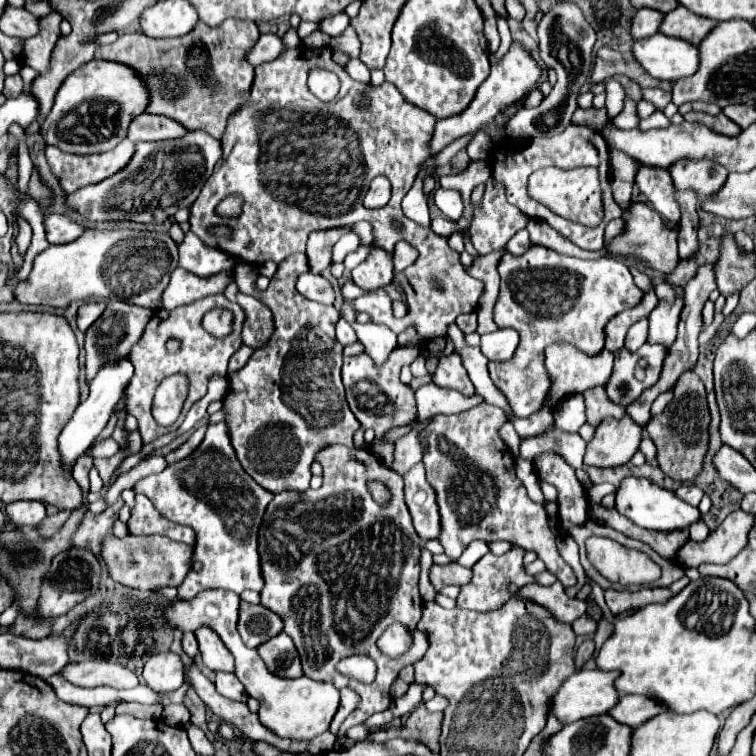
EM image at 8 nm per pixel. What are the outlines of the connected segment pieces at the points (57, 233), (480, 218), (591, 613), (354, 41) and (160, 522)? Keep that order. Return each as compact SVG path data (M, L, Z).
M48 214L44 220L46 228L46 240L50 244L66 244L78 238L84 230L72 222L68 216L58 216L58 214Z
M490 176L490 180L486 182L486 192L480 204L472 204L474 212L472 212L472 224L470 224L470 240L476 248L479 255L486 255L488 252L500 250L508 244L508 240L522 228L526 228L528 224L528 216L522 214L516 206L506 202L506 186L502 182L498 182L494 176Z
M586 598L586 604L588 604L586 616L598 624L598 622L604 618L604 614L602 614L602 608L596 604L596 600L594 600L594 598Z
M348 26L340 36L332 38L328 46L332 50L340 50L340 52L348 54L350 58L358 58L358 54L360 54L360 42L358 42L358 36L354 34L352 26Z
M136 494L136 506L132 508L132 516L128 520L130 534L162 534L168 538L174 538L176 542L194 544L194 532L188 526L178 526L174 522L168 522L154 510L150 500L142 494Z

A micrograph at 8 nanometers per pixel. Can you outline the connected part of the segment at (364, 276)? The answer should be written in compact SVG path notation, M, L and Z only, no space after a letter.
M372 248L370 256L352 270L352 280L362 290L378 290L392 280L392 256L380 248Z

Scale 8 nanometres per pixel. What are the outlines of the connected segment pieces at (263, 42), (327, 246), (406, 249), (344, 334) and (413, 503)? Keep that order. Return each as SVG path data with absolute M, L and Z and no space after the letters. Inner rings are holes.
M262 34L258 38L256 46L252 46L246 52L246 60L248 60L248 64L258 66L262 62L274 60L282 50L284 50L284 44L282 44L282 38L280 36L276 36L276 34Z
M334 228L334 230L322 230L322 232L312 232L308 238L308 248L306 248L306 256L308 256L308 264L310 264L310 272L314 274L322 274L328 266L330 266L330 250L334 246L334 242L338 242L338 238L342 234L350 232L350 228Z
M398 242L396 244L396 250L394 250L394 268L396 270L402 270L402 268L406 268L406 266L410 266L414 260L416 260L416 250L410 246L410 244L406 244L406 242Z
M338 320L338 324L336 324L336 340L342 344L342 346L350 346L350 344L354 344L358 338L356 338L356 334L354 334L354 328L346 322L346 320Z
M418 464L404 476L404 494L410 508L414 528L422 540L438 538L440 514L436 504L436 494L424 476L424 466Z

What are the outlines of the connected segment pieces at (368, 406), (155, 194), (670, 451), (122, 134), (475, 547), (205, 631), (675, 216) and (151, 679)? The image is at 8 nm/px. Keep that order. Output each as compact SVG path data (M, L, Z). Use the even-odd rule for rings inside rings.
M400 346L394 350L390 356L390 362L382 366L382 370L374 370L374 364L366 354L344 358L342 366L342 382L346 388L346 400L350 404L350 410L358 418L358 422L364 428L372 428L376 436L382 436L386 430L408 424L416 418L416 402L414 402L414 392L408 386L400 384L400 368L406 364L406 354L408 348Z
M202 130L188 132L178 140L136 142L130 162L120 172L68 194L66 208L76 210L90 222L128 220L140 224L164 224L176 210L194 204L220 156L220 142Z
M682 374L676 382L676 392L668 408L662 414L652 416L650 422L650 438L656 444L656 458L662 472L674 480L692 480L702 468L702 458L708 448L708 404L706 404L706 390L702 380L694 374Z
M90 60L62 82L54 106L40 128L40 136L46 144L58 146L68 154L106 152L126 138L126 126L134 116L144 112L146 102L146 86L128 66L108 60Z
M470 542L466 546L466 550L462 552L462 556L458 558L458 564L460 566L466 566L466 568L472 568L484 554L488 552L488 544L486 542Z
M202 626L198 632L194 632L200 644L200 654L204 660L204 666L214 672L236 672L234 668L234 656L230 650L220 642L218 634L210 630L208 626Z
M640 164L640 170L636 174L636 182L642 190L642 194L648 196L656 212L660 212L672 226L678 226L680 220L680 208L674 198L672 178L662 168L650 168Z
M158 652L146 660L142 676L154 692L174 692L184 684L184 666L178 654Z

